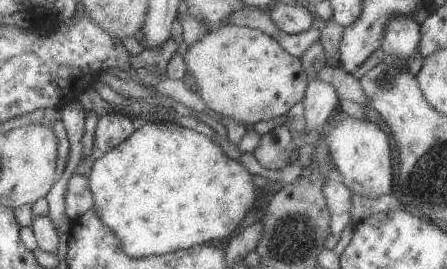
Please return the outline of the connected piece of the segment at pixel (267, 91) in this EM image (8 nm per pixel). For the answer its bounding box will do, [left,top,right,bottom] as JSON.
[184,25,309,128]

